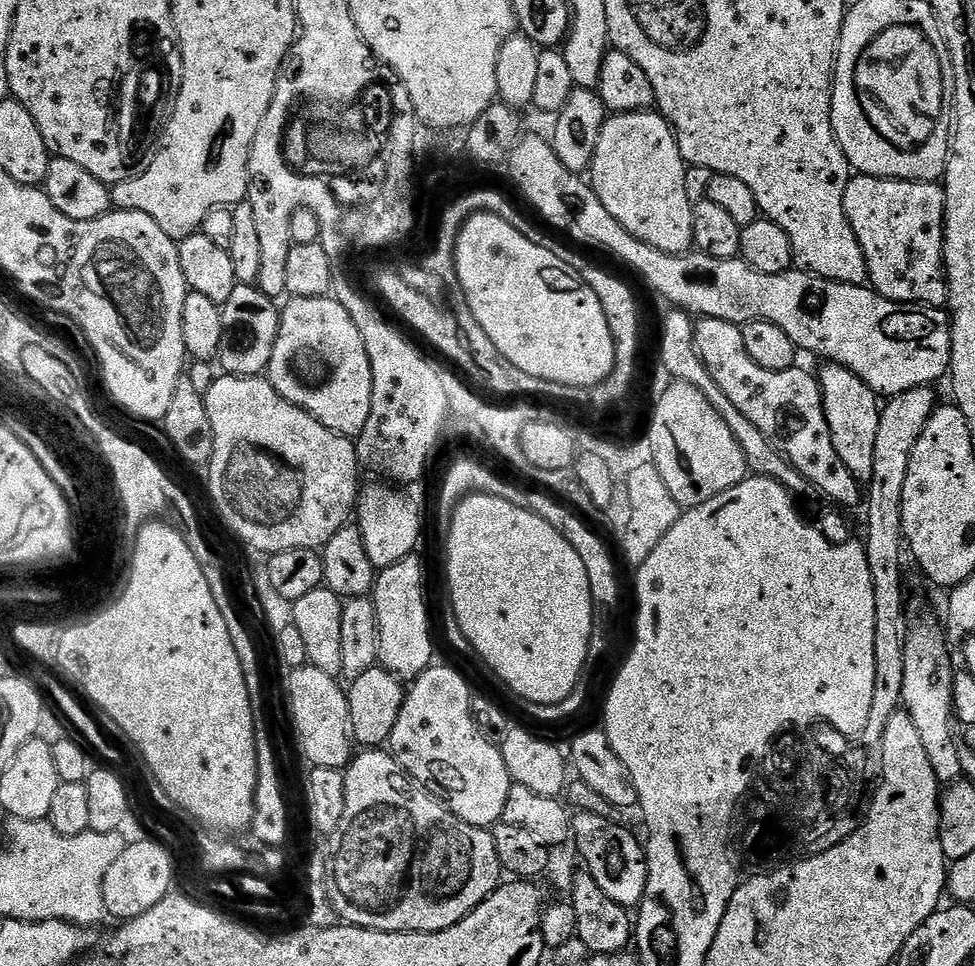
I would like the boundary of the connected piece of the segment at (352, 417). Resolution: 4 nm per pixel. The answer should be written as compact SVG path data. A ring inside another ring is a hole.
M331 295L315 296L314 298L302 298L301 296L289 299L288 305L283 305L280 314L280 329L278 330L278 338L274 342L274 354L268 363L266 379L274 386L274 390L278 390L278 394L282 398L286 398L286 402L290 402L294 406L298 406L302 410L306 410L318 422L322 422L322 426L326 426L332 432L337 432L339 436L355 438L360 435L362 426L366 426L366 418L370 418L370 398L372 397L372 375L370 374L370 358L366 358L366 346L362 342L362 334L358 334L358 326L354 326L354 318L350 318L348 311L341 306L340 301Z

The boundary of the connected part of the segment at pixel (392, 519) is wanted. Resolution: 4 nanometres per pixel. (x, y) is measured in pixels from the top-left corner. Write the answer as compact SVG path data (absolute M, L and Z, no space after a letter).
M384 482L372 483L376 484L360 489L354 520L360 529L362 542L366 542L366 554L370 554L370 562L374 562L379 570L394 566L394 562L417 551L416 543L420 540L420 508L404 493L407 491Z

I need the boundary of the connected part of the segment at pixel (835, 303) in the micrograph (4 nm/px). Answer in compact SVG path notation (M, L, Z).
M521 135L512 146L506 167L513 182L520 187L521 194L554 227L568 232L569 238L580 244L609 248L622 263L629 264L662 299L669 300L672 306L693 317L709 316L741 326L749 324L751 320L770 322L778 326L778 330L786 330L786 334L790 334L790 342L794 342L801 353L813 352L821 356L821 361L837 364L858 374L858 378L862 378L862 382L866 382L866 386L870 386L870 390L880 398L891 398L915 388L927 388L935 385L935 380L943 376L945 379L949 375L952 367L952 322L944 308L930 308L927 304L899 304L897 300L880 296L871 287L839 284L803 270L762 274L739 258L719 260L695 250L675 256L658 250L627 232L610 214L610 210L602 206L591 183L583 175L566 170L566 166L558 162L558 154L545 137L543 140L540 136Z

